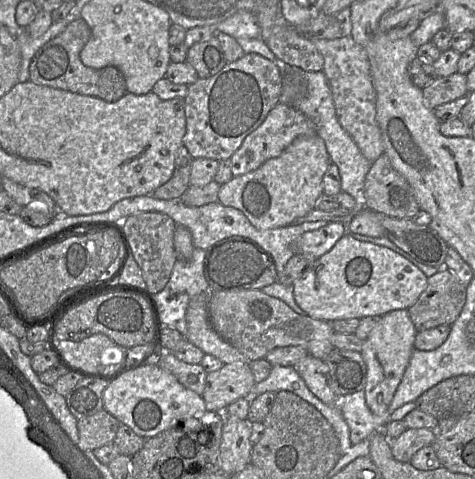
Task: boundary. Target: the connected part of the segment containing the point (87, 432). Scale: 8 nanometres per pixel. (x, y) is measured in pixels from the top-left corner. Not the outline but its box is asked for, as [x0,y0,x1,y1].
[79,410,121,450]

